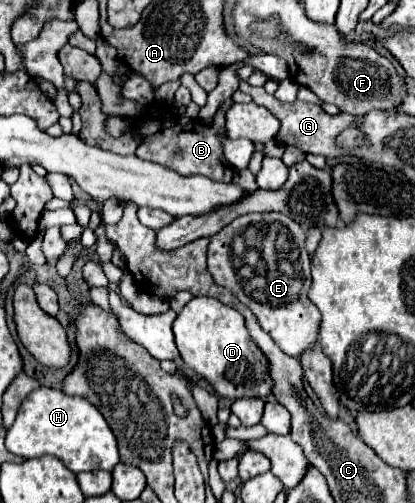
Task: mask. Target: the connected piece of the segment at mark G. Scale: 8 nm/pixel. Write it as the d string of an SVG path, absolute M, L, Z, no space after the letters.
M246 80L240 82L240 90L246 92L246 94L250 94L256 104L262 104L262 106L270 108L272 114L282 122L280 132L278 132L278 138L276 138L280 144L284 144L284 146L290 144L290 146L296 146L298 150L302 150L304 154L312 152L312 154L320 154L320 156L324 156L324 158L340 158L340 156L348 154L348 150L336 148L334 140L336 140L336 136L338 136L342 130L346 130L346 128L354 122L354 116L350 116L350 114L330 116L330 114L326 114L320 106L316 106L316 104L306 104L306 102L300 102L300 100L296 100L296 102L292 102L292 104L280 102L280 100L276 100L274 96L266 94L264 88L256 88L256 86L248 84Z

